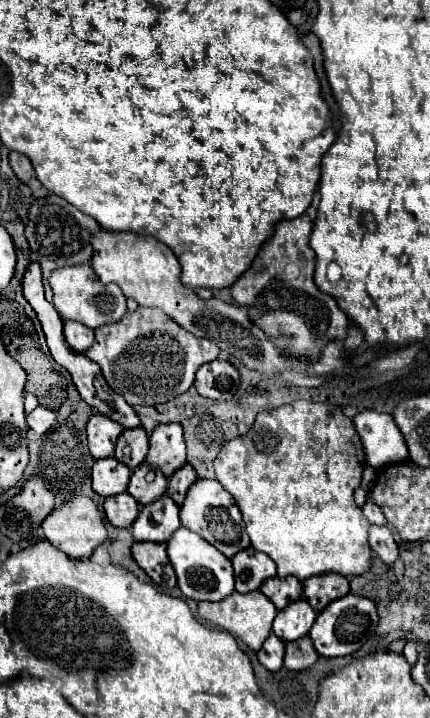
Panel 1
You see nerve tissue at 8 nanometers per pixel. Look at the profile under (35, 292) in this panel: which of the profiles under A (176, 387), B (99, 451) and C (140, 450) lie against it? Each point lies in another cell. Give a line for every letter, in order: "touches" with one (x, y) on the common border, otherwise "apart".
A: touches (106, 381)
B: touches (110, 418)
C: touches (132, 427)

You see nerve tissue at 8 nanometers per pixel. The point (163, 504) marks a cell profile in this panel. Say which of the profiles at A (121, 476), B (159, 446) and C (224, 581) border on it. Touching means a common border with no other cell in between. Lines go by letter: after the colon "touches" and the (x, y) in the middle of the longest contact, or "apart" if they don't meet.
A: apart
B: apart
C: touches (172, 534)

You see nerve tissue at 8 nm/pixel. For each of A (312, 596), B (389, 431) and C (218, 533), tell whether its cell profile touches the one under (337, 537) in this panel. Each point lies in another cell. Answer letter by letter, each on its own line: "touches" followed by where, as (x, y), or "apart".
A: touches (326, 572)
B: touches (360, 441)
C: touches (236, 506)

